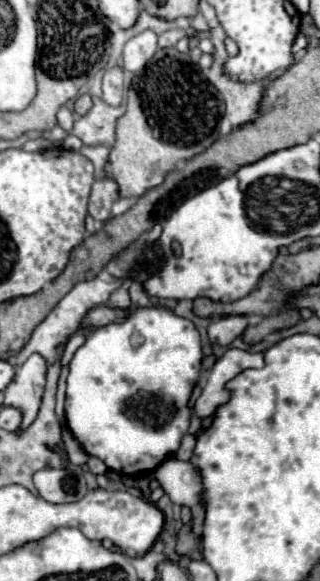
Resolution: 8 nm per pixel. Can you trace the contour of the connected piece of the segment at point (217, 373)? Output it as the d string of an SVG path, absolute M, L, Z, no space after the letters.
M227 349L221 359L215 361L207 375L205 389L201 397L195 401L195 415L197 417L211 417L217 407L227 403L231 391L227 383L245 369L263 367L263 353L249 353L241 349Z

